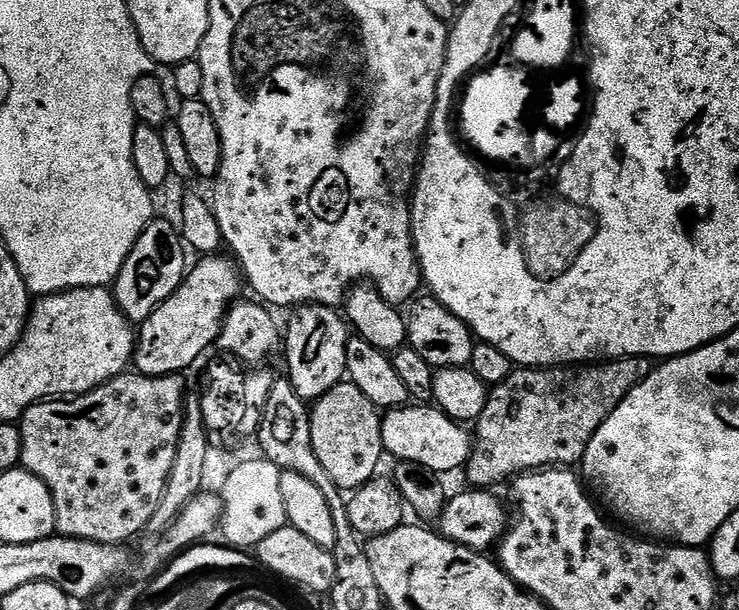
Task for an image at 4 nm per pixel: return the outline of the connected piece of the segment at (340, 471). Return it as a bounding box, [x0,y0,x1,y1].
[310,382,386,490]

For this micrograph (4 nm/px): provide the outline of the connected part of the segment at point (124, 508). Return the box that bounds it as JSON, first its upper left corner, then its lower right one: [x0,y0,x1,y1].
[18,374,186,545]

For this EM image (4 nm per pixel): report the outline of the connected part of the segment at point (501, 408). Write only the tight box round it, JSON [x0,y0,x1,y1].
[466,356,654,490]

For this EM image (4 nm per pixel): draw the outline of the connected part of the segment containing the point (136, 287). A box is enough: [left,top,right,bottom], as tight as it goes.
[114,218,190,325]

